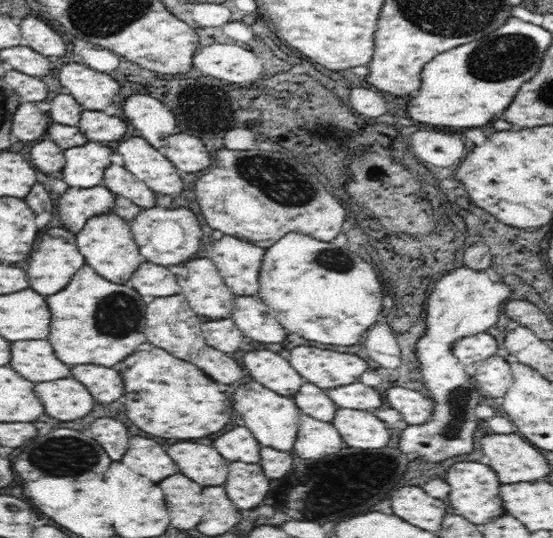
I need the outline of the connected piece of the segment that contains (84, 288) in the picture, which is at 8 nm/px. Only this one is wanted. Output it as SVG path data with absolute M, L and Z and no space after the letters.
M81 267L71 283L47 299L51 315L49 341L57 359L65 365L103 365L115 367L135 351L147 347L147 299L131 285L117 285L103 279L93 267Z

